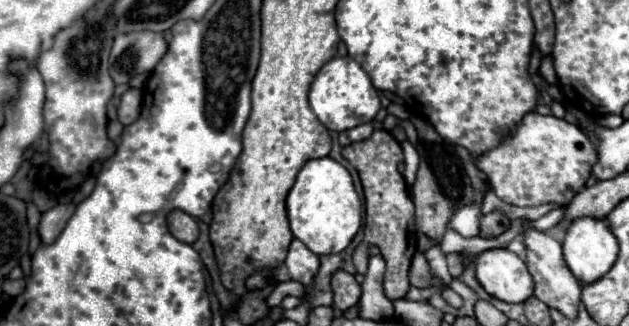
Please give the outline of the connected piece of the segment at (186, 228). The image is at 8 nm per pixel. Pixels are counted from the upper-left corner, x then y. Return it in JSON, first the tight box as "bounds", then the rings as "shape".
{"bounds":[168,210,198,244],"shape":[[[174,210],[168,214],[168,228],[174,238],[184,240],[186,244],[192,244],[198,238],[198,222],[182,210]]]}

